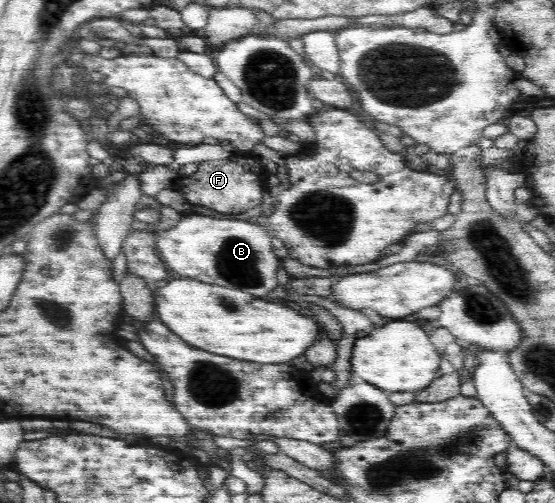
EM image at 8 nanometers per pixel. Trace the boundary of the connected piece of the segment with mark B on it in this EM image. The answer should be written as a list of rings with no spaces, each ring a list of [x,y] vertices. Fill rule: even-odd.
[[[197,213],[182,215],[168,230],[157,234],[158,256],[169,272],[228,288],[239,288],[247,294],[265,298],[279,286],[277,270],[281,260],[273,253],[272,237],[258,223],[238,219],[215,219]]]

